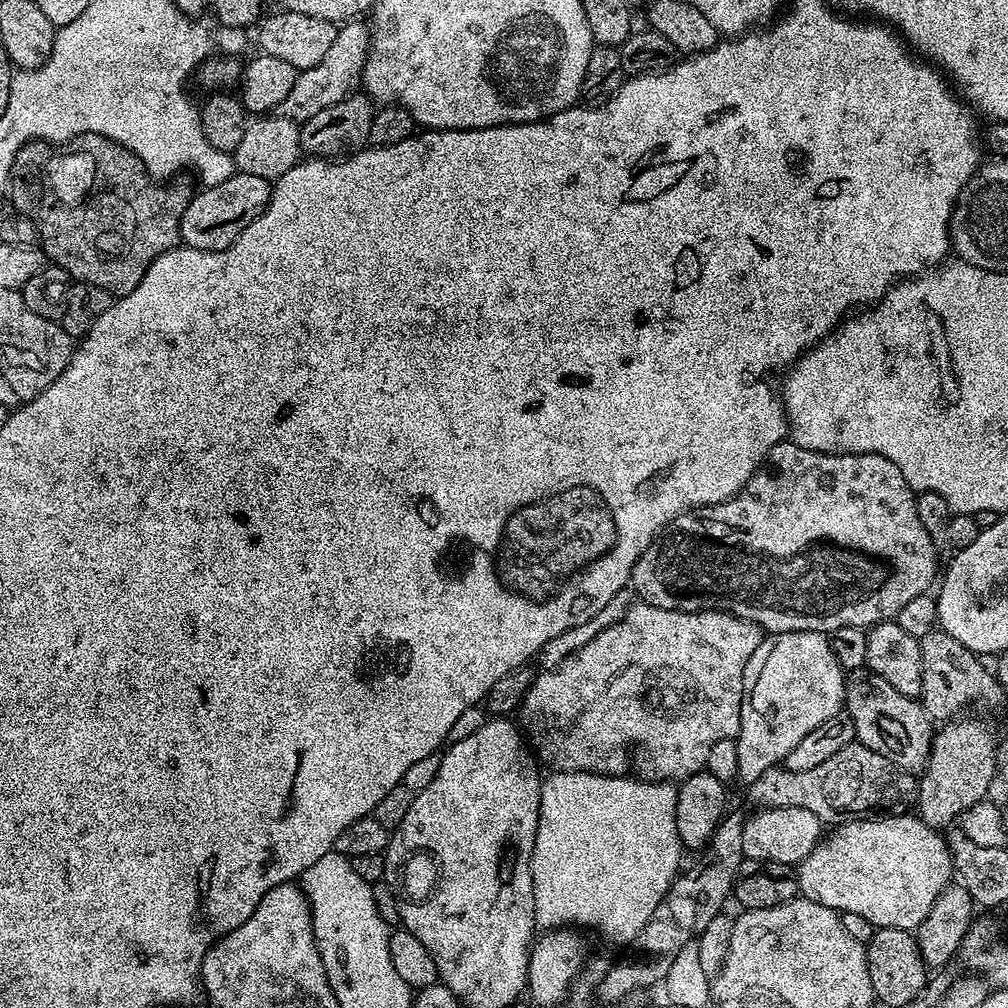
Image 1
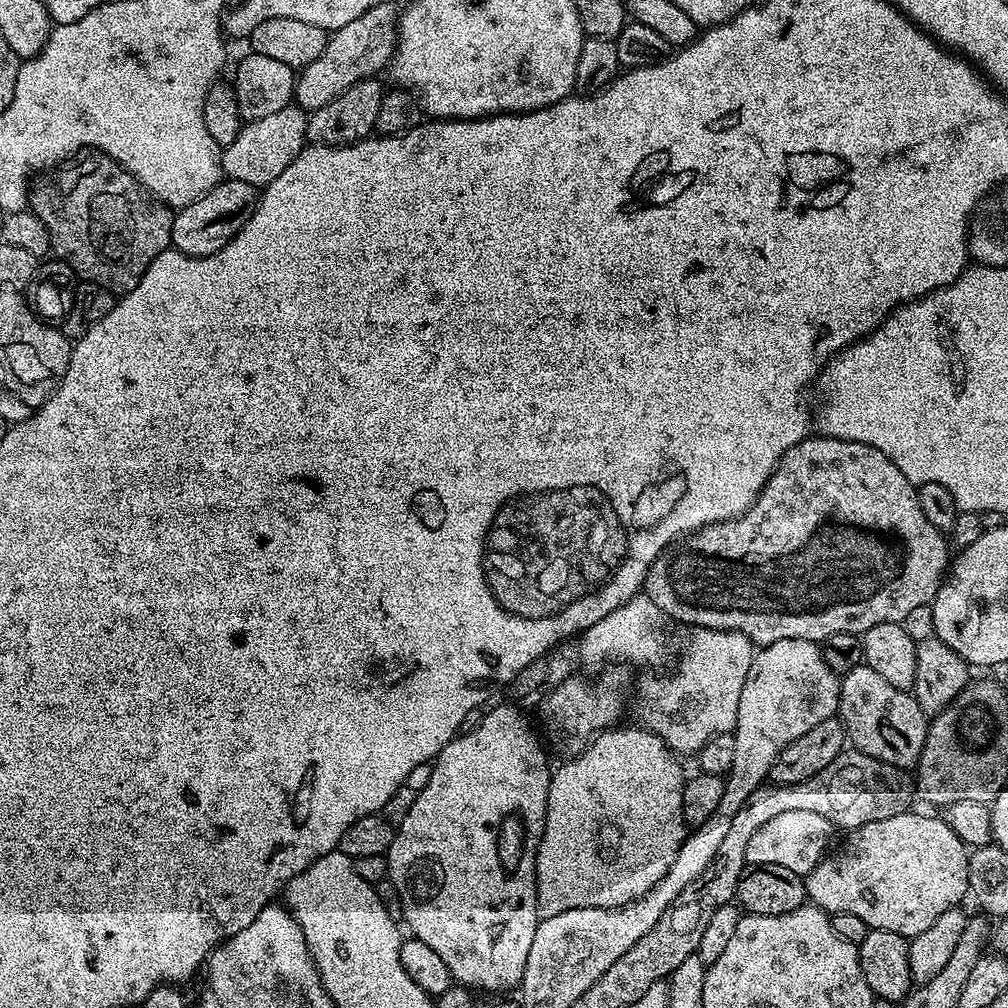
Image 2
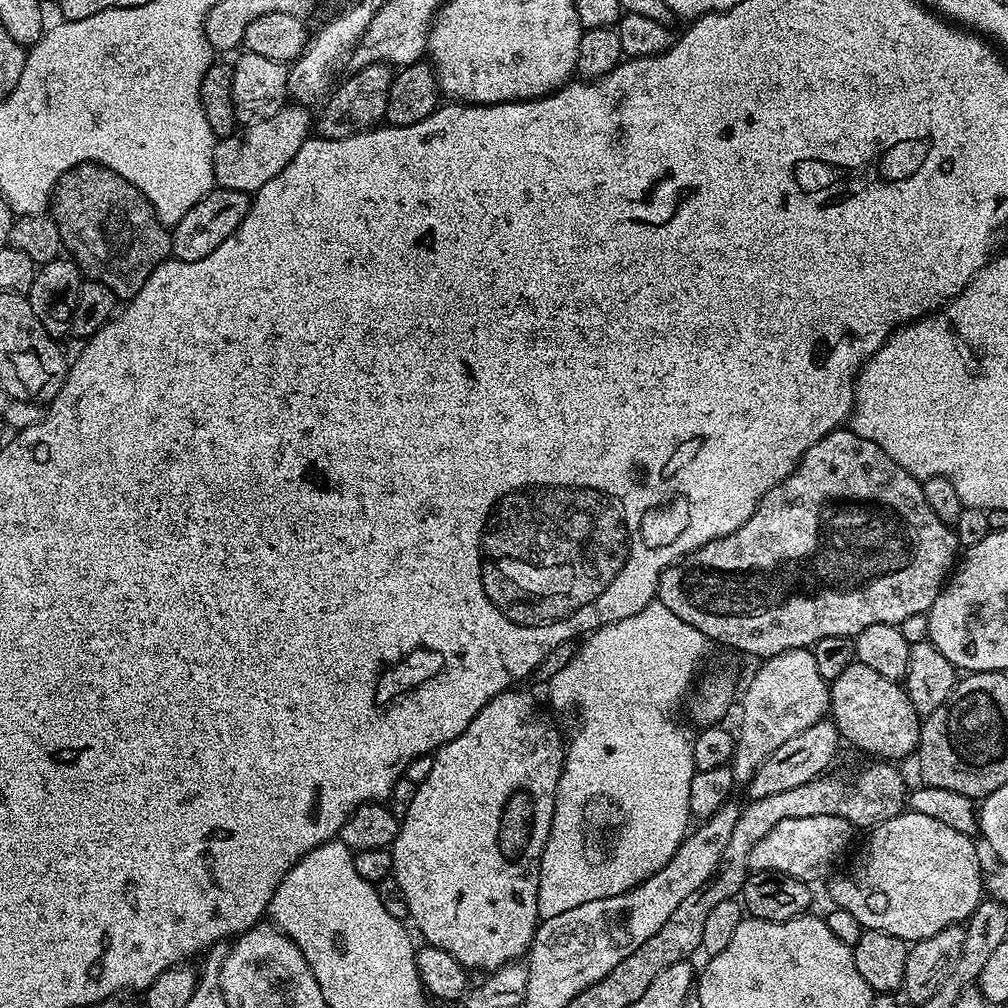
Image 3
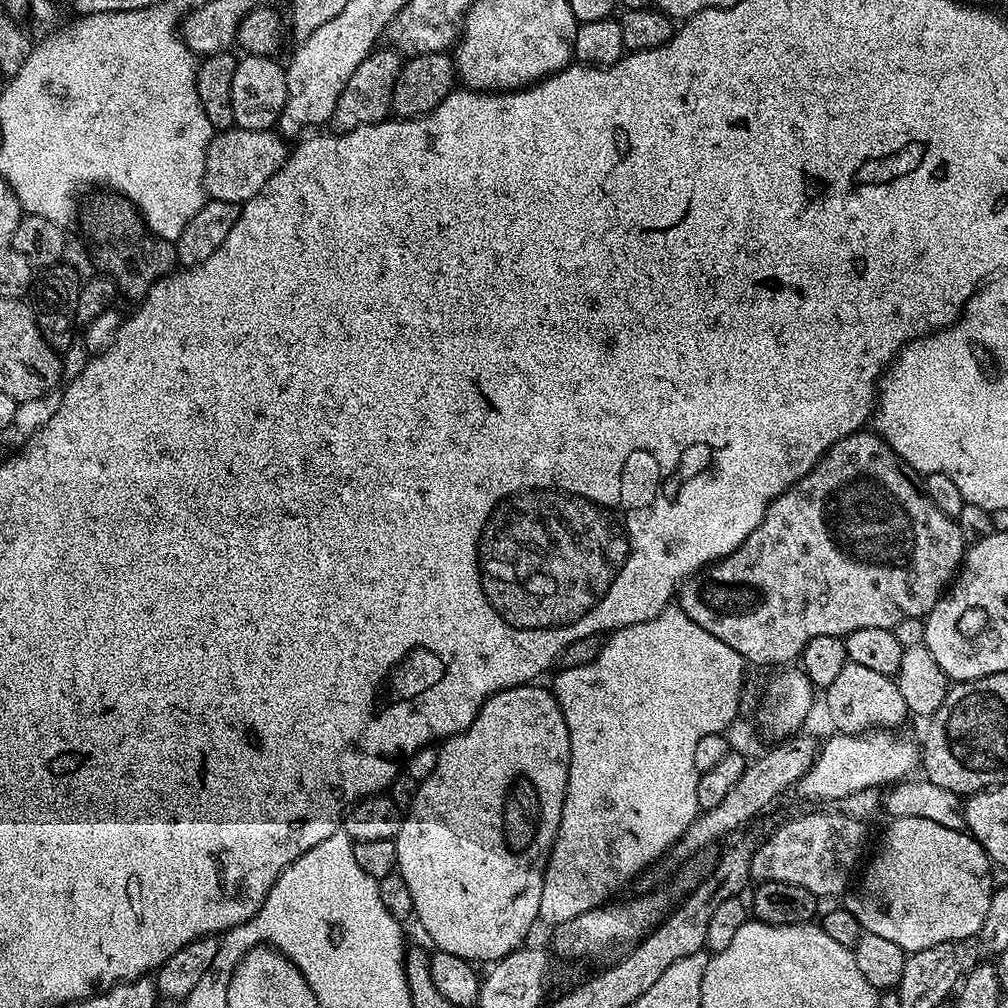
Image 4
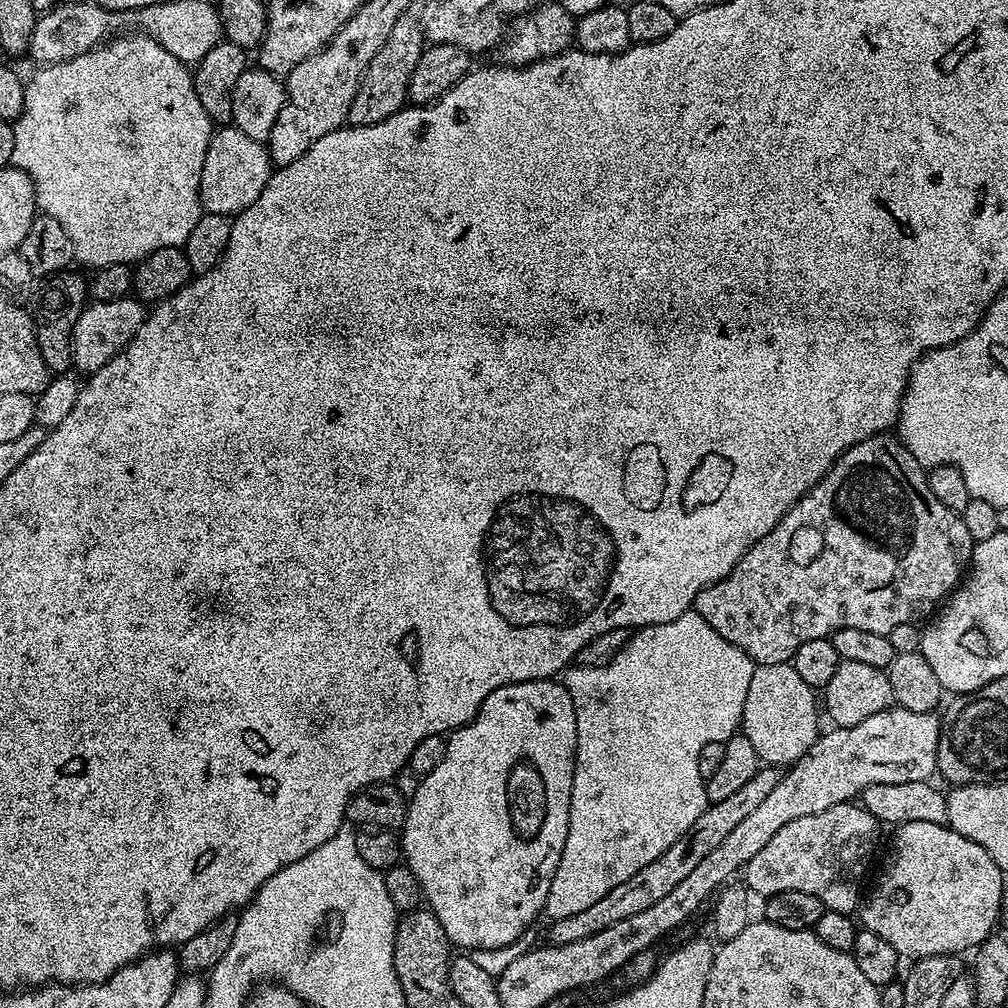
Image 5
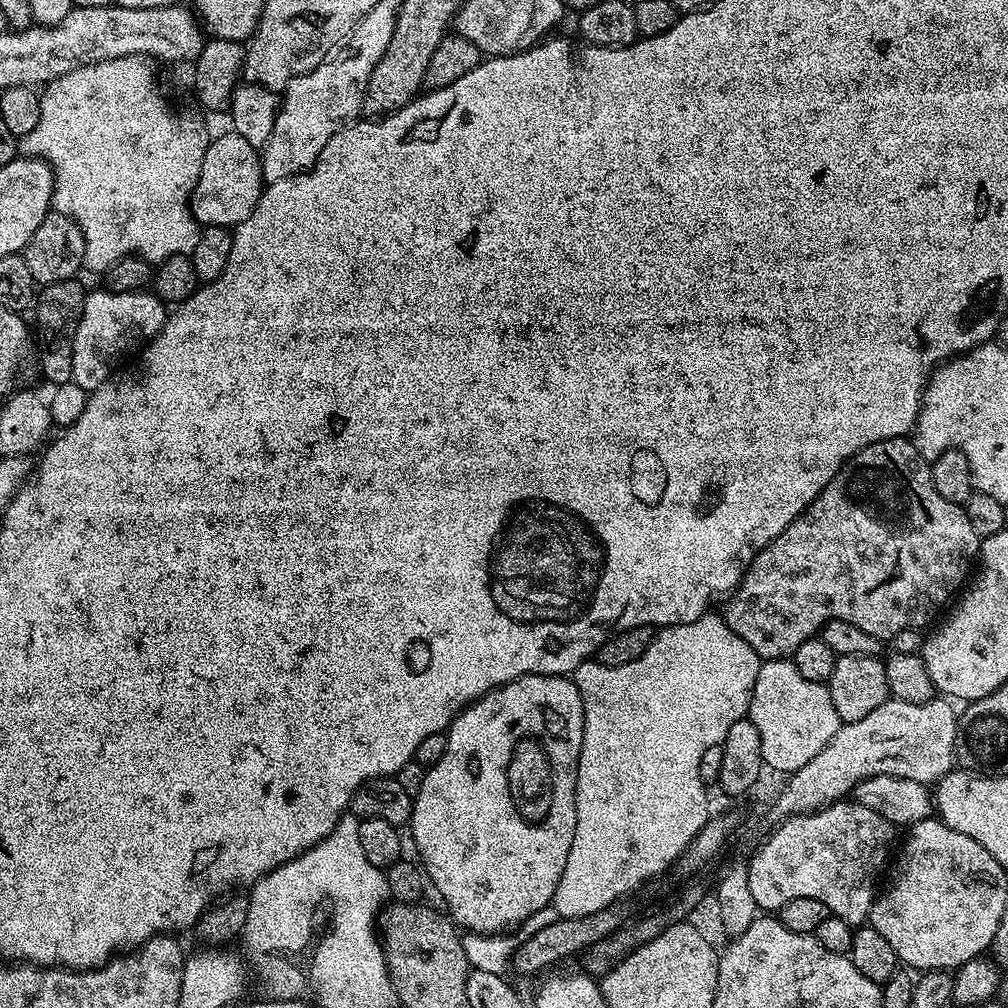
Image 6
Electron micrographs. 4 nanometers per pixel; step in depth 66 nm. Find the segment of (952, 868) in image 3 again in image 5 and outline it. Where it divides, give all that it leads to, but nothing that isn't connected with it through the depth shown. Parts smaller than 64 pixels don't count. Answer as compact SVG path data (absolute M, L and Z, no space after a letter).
M906 822L899 825L895 829L896 837L892 840L892 861L884 868L884 873L880 876L880 881L872 888L872 893L863 897L862 903L858 909L858 920L867 931L878 934L878 938L882 938L885 942L890 942L890 946L894 946L894 950L901 958L912 956L913 961L922 958L930 958L931 956L955 956L964 954L964 951L975 950L993 935L994 929L997 927L1000 919L1000 903L1002 902L1002 894L1006 891L1005 873L1001 872L1000 867L994 862L994 858L990 858L990 854L986 854L986 850L982 850L982 846L978 846L978 842L974 842L970 838L966 838L962 834L958 834L949 828L947 824L935 824L934 822Z

